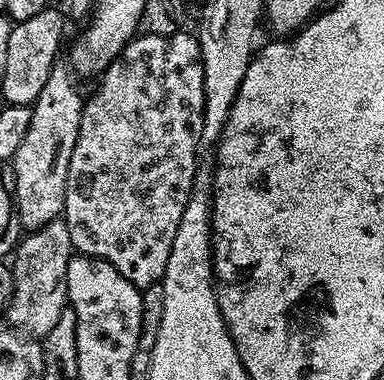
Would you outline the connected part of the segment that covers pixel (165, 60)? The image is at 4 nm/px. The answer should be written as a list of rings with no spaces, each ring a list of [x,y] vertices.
[[[178,31],[173,33],[170,37],[163,35],[151,35],[150,33],[144,35],[134,36],[132,41],[128,41],[122,53],[114,59],[109,65],[105,66],[103,72],[100,74],[99,80],[101,82],[97,85],[97,90],[93,94],[88,94],[87,100],[81,106],[81,122],[79,123],[79,139],[75,139],[75,151],[71,151],[71,167],[67,171],[67,187],[65,188],[65,212],[63,220],[67,231],[71,231],[71,243],[74,250],[78,254],[87,257],[98,257],[107,263],[111,263],[111,267],[115,267],[115,271],[119,271],[119,275],[123,275],[123,279],[127,279],[137,289],[144,291],[149,285],[156,285],[164,277],[167,271],[167,259],[171,259],[171,243],[175,243],[175,231],[179,231],[179,219],[183,219],[183,207],[187,207],[187,199],[191,195],[191,187],[193,186],[193,176],[197,170],[197,162],[199,154],[197,149],[201,145],[201,132],[203,131],[203,63],[201,62],[201,45],[198,43],[196,36],[191,32]]]

